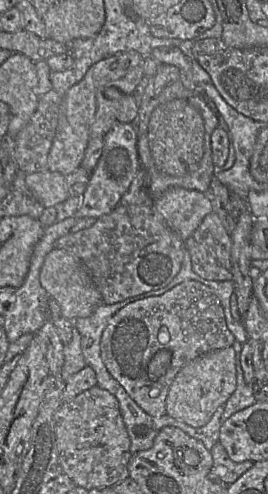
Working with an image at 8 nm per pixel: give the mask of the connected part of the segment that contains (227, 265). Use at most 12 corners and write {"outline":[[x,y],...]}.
{"outline":[[214,211],[185,240],[195,273],[232,280],[232,240]]}

